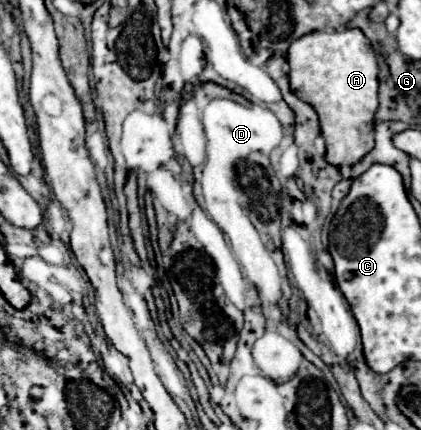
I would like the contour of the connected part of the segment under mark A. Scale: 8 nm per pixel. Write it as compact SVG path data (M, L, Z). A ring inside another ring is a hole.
M359 29L347 31L313 31L293 41L287 51L289 85L291 91L305 103L309 103L319 115L321 137L325 139L325 161L341 167L359 163L373 149L373 115L377 111L377 57L369 39Z

